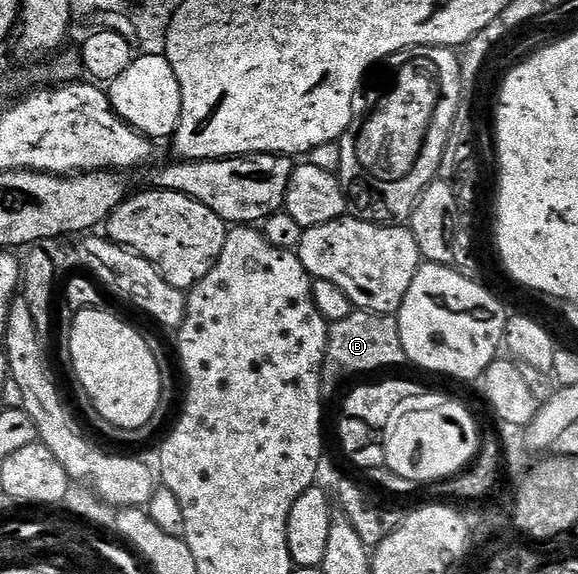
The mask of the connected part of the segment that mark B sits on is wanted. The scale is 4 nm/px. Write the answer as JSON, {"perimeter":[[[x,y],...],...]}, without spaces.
{"perimeter":[[[355,309],[343,321],[332,324],[329,344],[325,350],[325,366],[321,368],[321,394],[329,397],[337,391],[344,375],[361,375],[364,371],[381,371],[384,367],[397,367],[406,362],[399,325],[392,315]]]}

